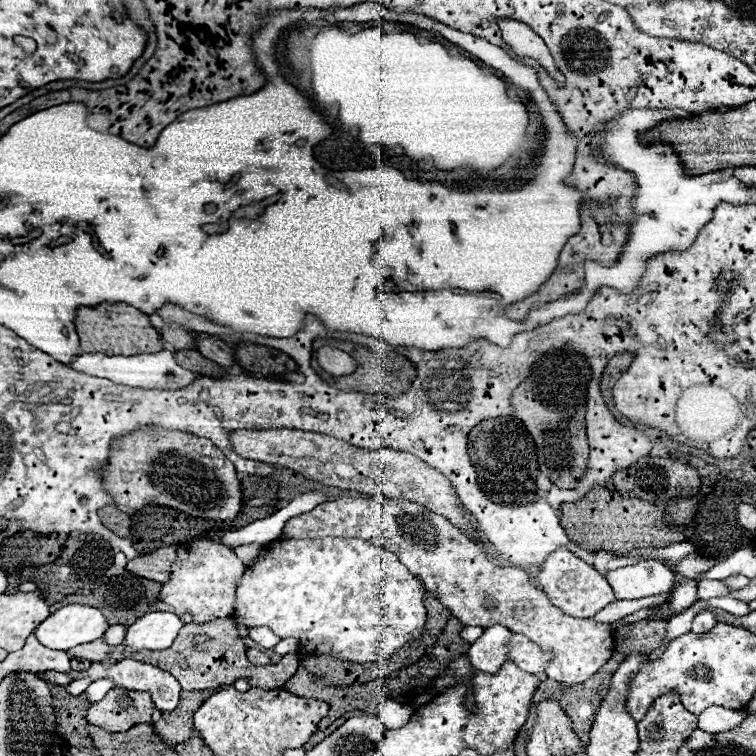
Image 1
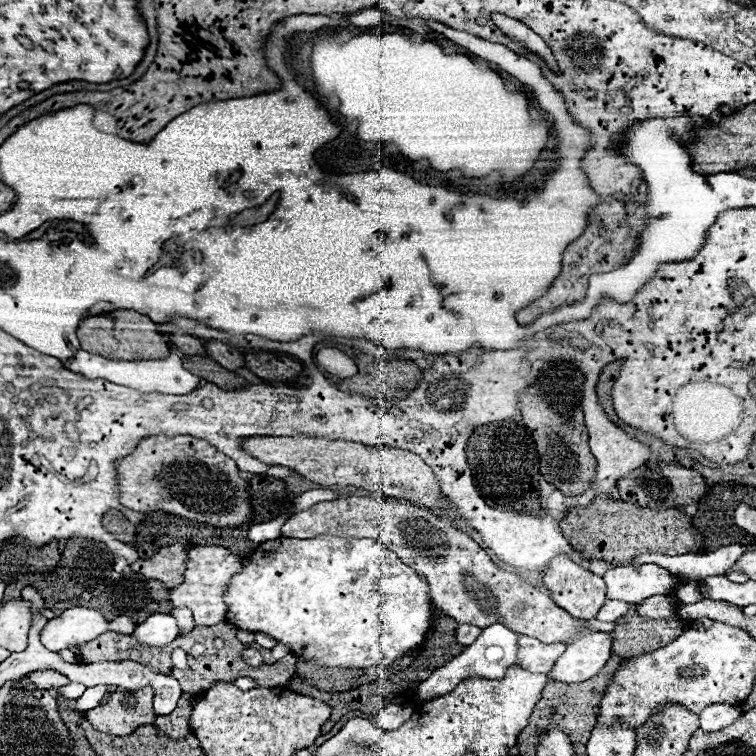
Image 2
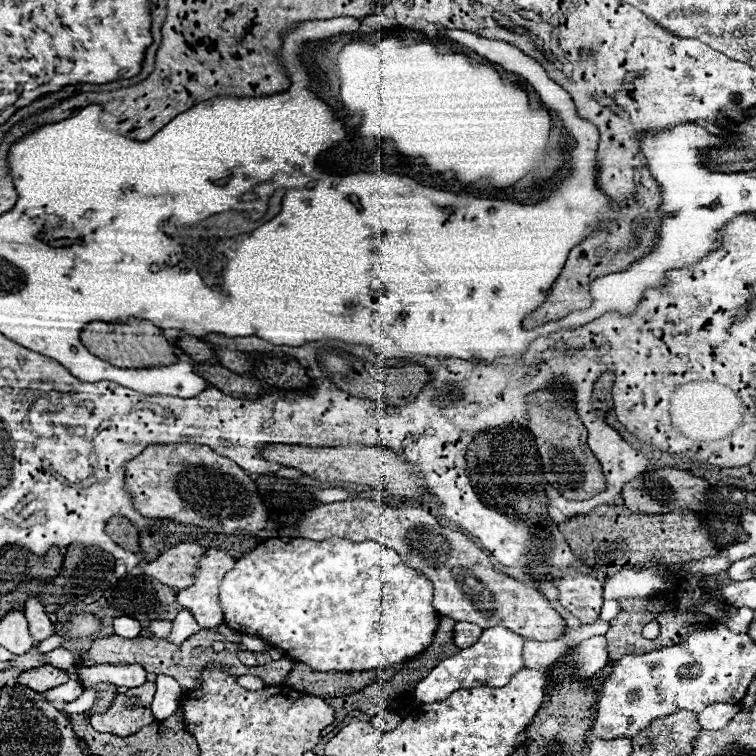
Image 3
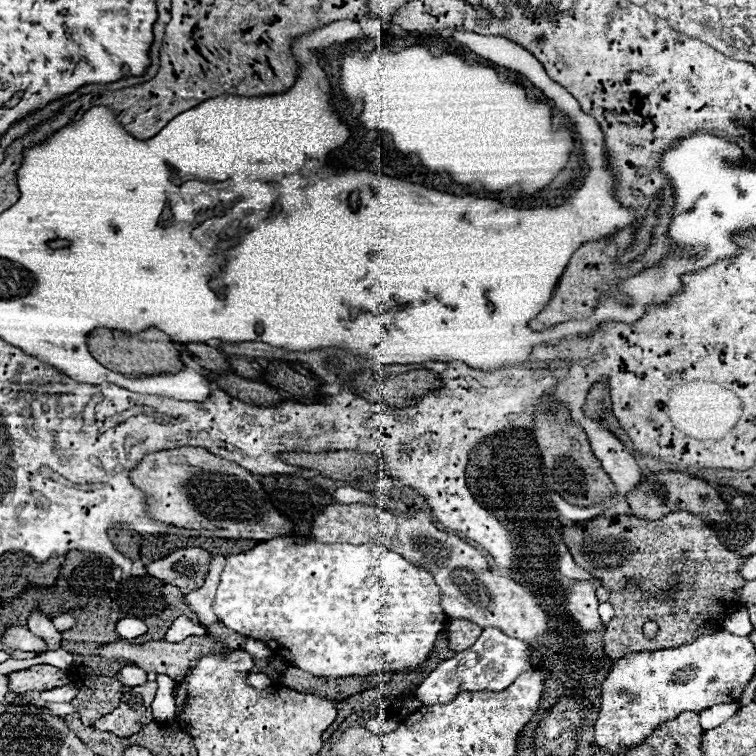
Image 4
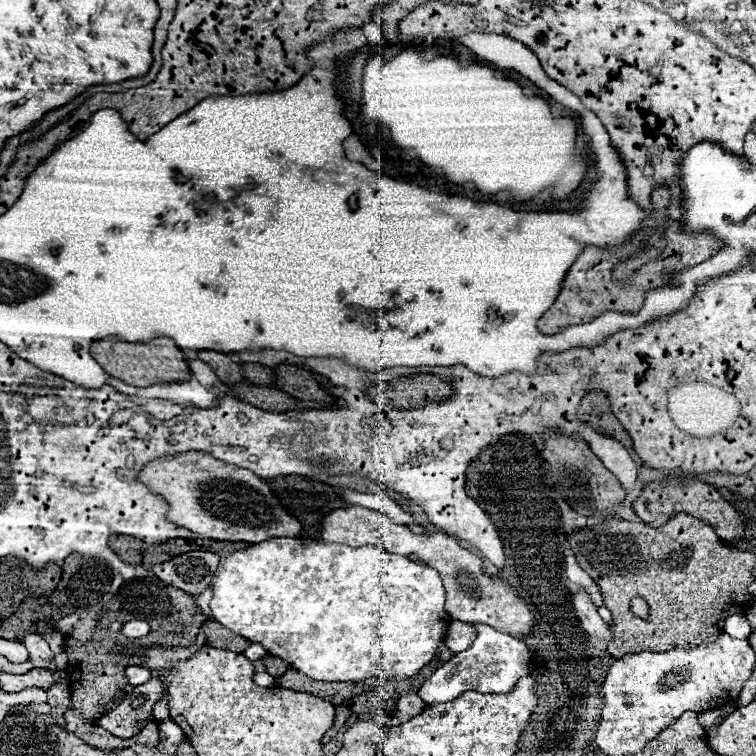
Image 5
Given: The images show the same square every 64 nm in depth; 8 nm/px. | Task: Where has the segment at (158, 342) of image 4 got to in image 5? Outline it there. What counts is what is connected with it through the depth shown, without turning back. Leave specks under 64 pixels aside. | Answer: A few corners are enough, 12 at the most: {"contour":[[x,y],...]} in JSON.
{"contour":[[168,338],[94,342],[90,352],[130,386],[186,382],[192,374]]}

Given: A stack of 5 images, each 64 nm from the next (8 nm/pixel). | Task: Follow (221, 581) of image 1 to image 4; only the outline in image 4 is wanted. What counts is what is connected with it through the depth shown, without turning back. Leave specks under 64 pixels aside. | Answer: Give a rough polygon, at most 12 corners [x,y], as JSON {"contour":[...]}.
{"contour":[[214,556],[202,588],[186,594],[202,626],[218,622],[212,610],[226,564]]}

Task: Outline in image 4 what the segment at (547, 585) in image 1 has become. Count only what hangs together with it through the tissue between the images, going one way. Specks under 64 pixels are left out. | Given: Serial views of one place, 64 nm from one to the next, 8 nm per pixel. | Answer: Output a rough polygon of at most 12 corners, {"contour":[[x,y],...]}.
{"contour":[[574,582],[566,608],[584,632],[602,626],[592,582]]}

